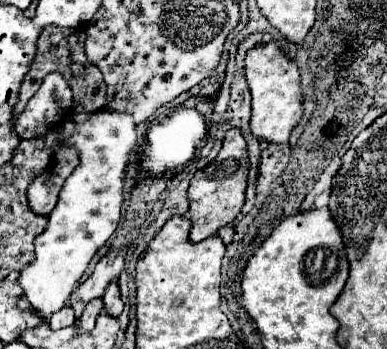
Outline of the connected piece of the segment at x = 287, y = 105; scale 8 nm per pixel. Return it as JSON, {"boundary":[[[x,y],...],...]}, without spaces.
{"boundary":[[[276,42],[260,44],[258,48],[252,48],[246,56],[246,78],[252,92],[252,134],[268,142],[288,142],[292,128],[302,120],[304,114],[302,74],[298,64],[288,58]]]}

